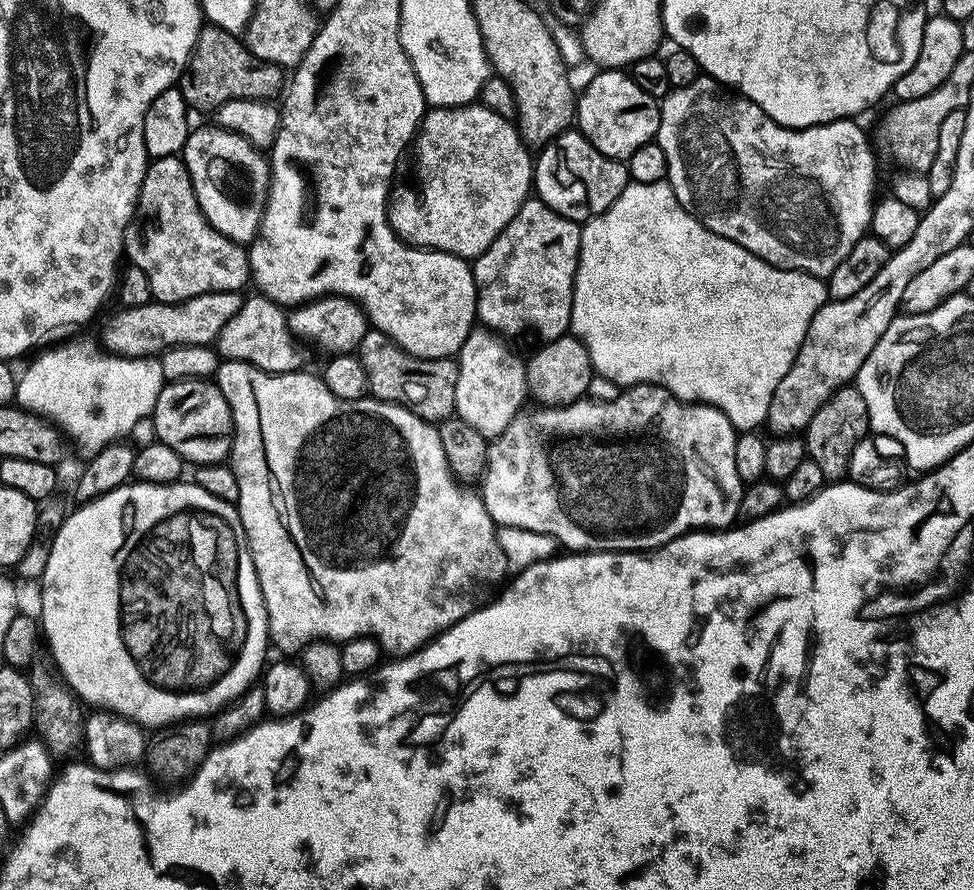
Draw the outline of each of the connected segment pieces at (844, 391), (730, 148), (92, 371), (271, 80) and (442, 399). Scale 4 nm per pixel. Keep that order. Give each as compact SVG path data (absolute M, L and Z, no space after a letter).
M845 386L832 393L822 405L818 414L810 418L808 427L802 433L807 459L814 461L824 475L825 481L840 482L848 475L848 462L854 446L869 435L866 401L854 386Z
M701 74L690 86L673 88L663 100L660 101L660 125L656 131L655 143L662 146L662 154L666 154L668 185L674 190L678 202L706 230L714 230L714 234L722 234L722 238L730 238L730 242L738 242L750 254L762 258L779 268L798 270L811 276L827 278L831 272L838 270L838 262L854 250L857 242L869 231L872 223L872 206L876 192L876 156L868 145L868 136L856 125L855 119L835 120L829 124L819 124L809 128L787 128L774 122L760 109L757 104L750 102L740 93L731 91L713 80L710 76Z
M72 340L57 348L45 347L41 356L19 373L16 382L15 403L58 425L76 442L84 458L127 437L124 435L134 431L140 420L147 421L166 383L159 359L117 355L97 344L92 340Z
M211 26L201 27L188 67L178 81L178 87L189 109L196 111L197 108L208 114L215 113L226 102L235 100L275 101L285 84L285 73L276 64L262 62L248 49L243 39Z
M369 330L362 338L358 355L366 370L369 393L387 404L401 404L414 415L429 422L447 420L456 411L458 366L456 360L423 360L411 356L386 334Z

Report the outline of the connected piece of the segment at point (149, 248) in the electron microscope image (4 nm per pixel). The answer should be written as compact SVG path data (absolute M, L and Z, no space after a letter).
M179 155L157 156L149 163L142 178L136 212L132 215L132 221L124 235L123 255L128 264L138 266L138 270L146 274L152 299L161 304L180 304L184 300L198 298L198 294L211 292L240 292L243 284L250 280L248 248L235 244L210 226L198 206L194 182L190 182L190 174Z

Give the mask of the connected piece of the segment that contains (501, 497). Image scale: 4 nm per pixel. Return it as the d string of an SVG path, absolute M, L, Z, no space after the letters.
M633 384L625 387L614 398L614 402L602 402L585 398L572 404L557 404L555 406L531 406L521 410L489 443L488 456L484 463L482 477L482 495L484 505L490 518L498 526L518 526L522 530L538 530L538 534L550 534L561 549L572 552L646 552L661 548L679 536L697 530L723 530L733 527L740 515L740 503L746 487L740 479L734 463L734 442L738 435L732 427L730 418L709 404L698 404L679 400L670 390L653 384Z

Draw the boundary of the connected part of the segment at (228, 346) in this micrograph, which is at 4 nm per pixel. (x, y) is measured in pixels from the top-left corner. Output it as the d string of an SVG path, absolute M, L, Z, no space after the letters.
M255 294L256 296L248 296L244 301L244 305L240 307L238 314L234 316L222 328L222 334L215 342L215 349L220 353L224 360L237 360L238 362L246 362L250 366L254 366L258 370L266 370L267 372L298 372L305 367L304 364L304 348L299 339L294 335L292 327L288 324L289 313L285 311L281 305L276 304L269 296L263 294Z

